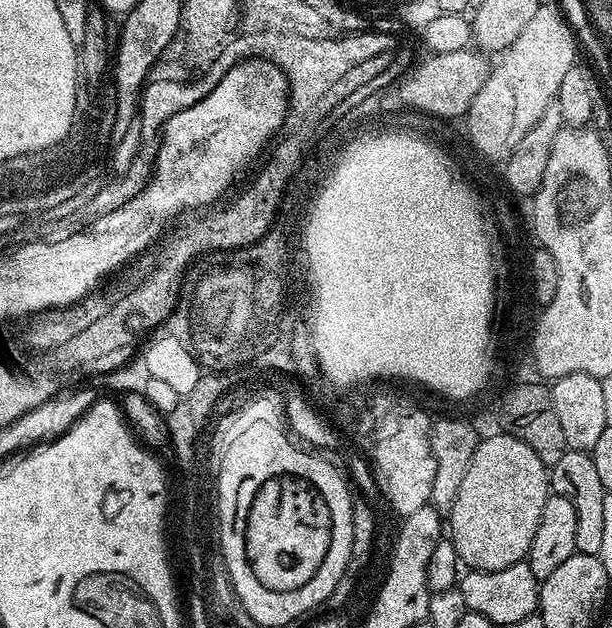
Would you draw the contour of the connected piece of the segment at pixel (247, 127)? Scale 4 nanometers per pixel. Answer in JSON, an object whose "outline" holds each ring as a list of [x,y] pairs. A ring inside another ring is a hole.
{"outline":[[[249,57],[229,69],[204,99],[172,114],[161,129],[153,185],[146,193],[124,203],[126,209],[122,209],[122,213],[130,213],[126,221],[114,217],[114,221],[106,225],[106,233],[114,233],[114,237],[106,237],[106,241],[114,245],[114,249],[106,249],[106,265],[114,265],[114,261],[126,265],[131,257],[144,252],[157,235],[158,225],[168,224],[170,217],[189,209],[202,211],[221,202],[234,180],[254,160],[257,162],[267,146],[281,134],[288,110],[290,84],[286,73],[275,61]]]}

